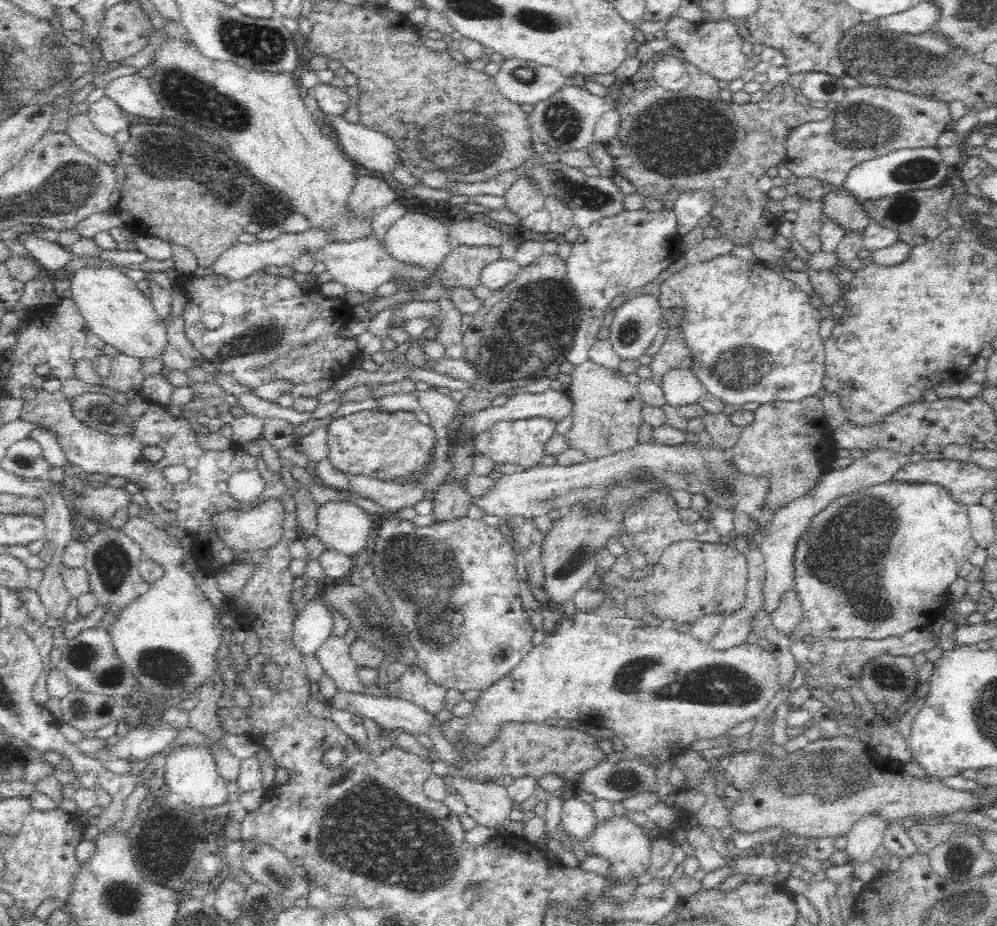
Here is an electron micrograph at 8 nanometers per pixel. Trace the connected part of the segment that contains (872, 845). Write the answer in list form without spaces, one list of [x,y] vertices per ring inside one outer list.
[[[866,816],[856,822],[842,841],[845,852],[852,862],[869,863],[876,858],[876,851],[882,844],[887,823],[877,816]]]

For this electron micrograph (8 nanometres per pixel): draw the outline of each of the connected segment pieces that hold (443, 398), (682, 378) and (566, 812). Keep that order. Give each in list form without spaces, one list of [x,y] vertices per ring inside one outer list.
[[[430,388],[424,391],[416,391],[419,400],[420,410],[428,414],[430,422],[428,426],[436,434],[445,430],[456,417],[458,404],[450,398],[446,391],[437,388]]]
[[[670,368],[659,383],[665,402],[672,406],[696,403],[705,390],[691,368]]]
[[[568,793],[563,802],[560,820],[570,835],[581,840],[593,829],[596,820],[593,806]]]

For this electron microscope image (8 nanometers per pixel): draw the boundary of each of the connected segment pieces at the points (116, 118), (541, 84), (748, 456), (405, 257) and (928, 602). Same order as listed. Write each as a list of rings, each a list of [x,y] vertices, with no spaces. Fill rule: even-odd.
[[[106,96],[96,100],[93,104],[88,104],[87,116],[94,122],[99,132],[114,137],[116,132],[122,128],[130,126],[132,120],[126,116],[120,108]]]
[[[507,58],[499,60],[500,69],[493,76],[497,90],[508,101],[520,105],[536,105],[538,102],[552,98],[565,86],[565,77],[556,68],[544,66],[532,60]]]
[[[811,396],[796,402],[772,401],[754,410],[753,419],[740,428],[730,456],[744,472],[772,473],[765,506],[778,510],[798,497],[806,496],[816,486],[818,472],[829,472],[833,444],[824,425],[821,399]]]
[[[404,211],[398,220],[384,232],[384,243],[386,250],[392,256],[402,261],[414,261],[416,263],[426,263],[428,271],[433,268],[446,256],[454,244],[450,244],[444,224],[426,214],[420,212]]]
[[[890,479],[880,481],[878,484],[864,485],[862,488],[854,489],[849,493],[842,493],[840,496],[832,497],[824,508],[816,511],[805,524],[805,529],[796,537],[793,544],[794,578],[793,589],[803,609],[803,620],[792,632],[797,636],[796,641],[802,641],[804,636],[812,635],[816,640],[822,638],[866,638],[868,640],[882,640],[892,636],[903,636],[912,628],[924,628],[930,626],[938,614],[944,610],[949,595],[949,587],[958,578],[958,572],[969,562],[970,556],[976,550],[974,539],[971,537],[971,526],[968,518],[968,506],[960,503],[956,495],[950,489],[936,481],[929,480],[908,480]]]

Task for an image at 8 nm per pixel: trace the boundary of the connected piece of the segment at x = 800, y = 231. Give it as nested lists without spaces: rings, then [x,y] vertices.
[[[821,200],[804,201],[797,214],[798,218],[793,223],[796,240],[809,254],[822,251],[823,224],[819,220],[822,214]]]

